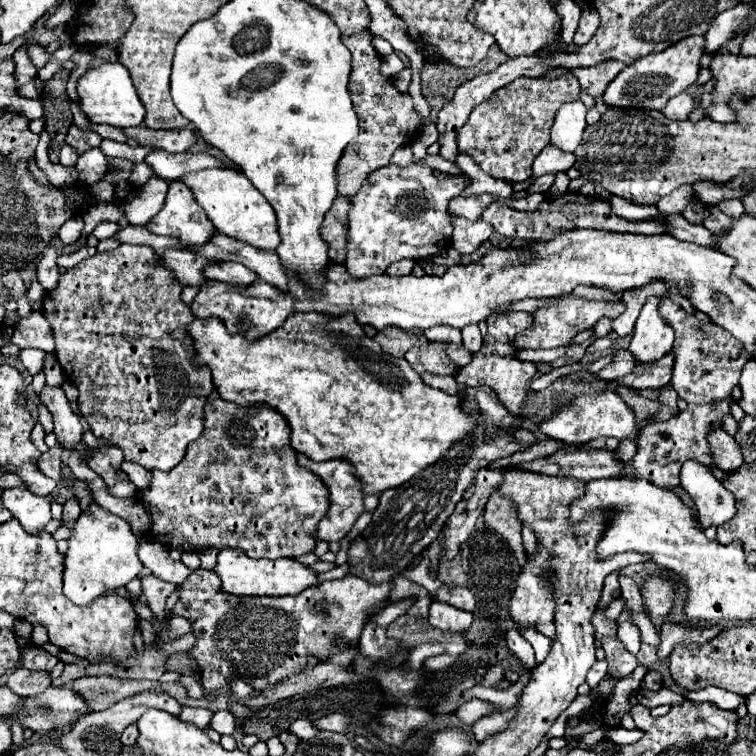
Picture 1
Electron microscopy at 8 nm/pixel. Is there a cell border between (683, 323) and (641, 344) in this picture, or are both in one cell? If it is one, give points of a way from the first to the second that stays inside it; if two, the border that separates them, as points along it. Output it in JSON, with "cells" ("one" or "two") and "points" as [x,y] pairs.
{"cells":"two","points":[[662,298],[659,306],[659,314],[666,320],[666,323],[668,325],[671,325],[671,328],[674,330],[675,333],[672,352]]}

